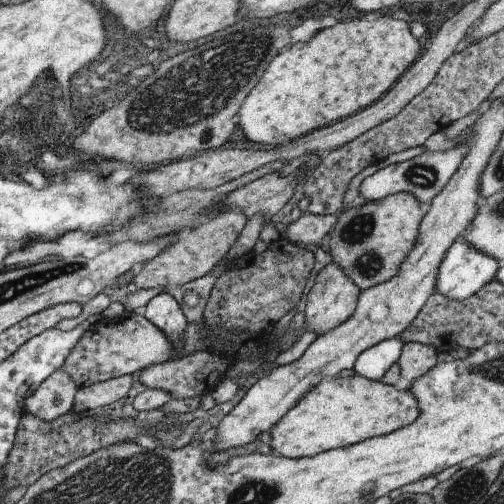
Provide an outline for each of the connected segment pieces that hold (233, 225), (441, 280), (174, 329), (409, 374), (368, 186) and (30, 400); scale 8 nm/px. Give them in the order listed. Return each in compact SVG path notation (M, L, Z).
M230 211L219 214L196 228L184 230L179 234L178 239L168 246L168 250L158 253L152 260L144 262L135 269L132 286L136 290L154 289L161 286L166 287L170 282L180 286L183 283L199 279L200 276L208 274L213 266L234 246L246 223L247 218L244 216L244 212Z
M464 235L459 236L440 262L434 293L450 300L466 300L493 281L498 264L492 256L468 246Z
M159 292L142 308L144 316L160 328L176 348L182 346L182 336L186 330L186 316L180 308L179 299L170 292Z
M420 342L404 343L402 354L397 360L401 368L401 376L408 382L414 382L432 369L438 360L438 352L430 344Z
M456 144L452 150L440 150L440 152L428 152L415 156L412 159L391 164L368 176L360 186L360 194L367 201L379 201L390 195L398 193L412 194L418 198L422 206L427 207L431 200L434 200L441 190L444 190L447 182L450 182L452 175L460 168L468 154L466 144Z
M55 370L25 398L23 414L32 414L44 422L56 422L56 418L73 410L78 389L64 370Z

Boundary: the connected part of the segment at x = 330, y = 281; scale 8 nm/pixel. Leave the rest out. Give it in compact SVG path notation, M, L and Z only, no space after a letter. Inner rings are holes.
M330 262L320 270L308 294L306 308L304 308L304 324L302 326L304 331L314 331L318 337L324 336L330 330L334 330L336 326L340 326L342 322L346 322L356 310L360 293L360 288L348 278L348 274L344 274L344 270L340 270L340 266L336 262Z

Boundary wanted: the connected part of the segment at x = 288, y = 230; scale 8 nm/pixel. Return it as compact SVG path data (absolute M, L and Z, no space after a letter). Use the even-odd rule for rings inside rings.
M304 213L301 218L284 226L282 234L298 246L314 246L332 230L334 215Z

